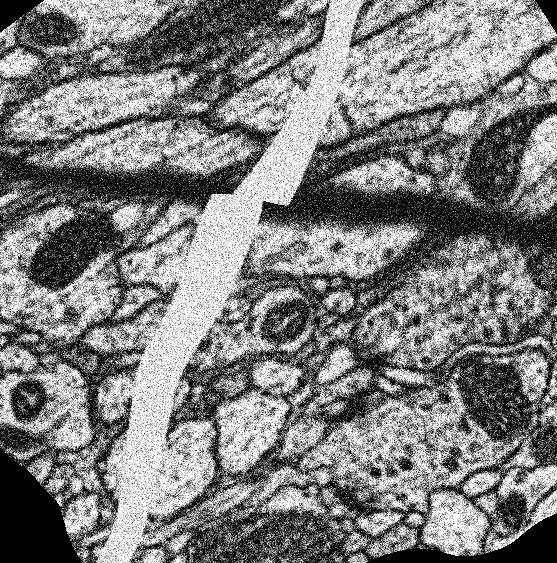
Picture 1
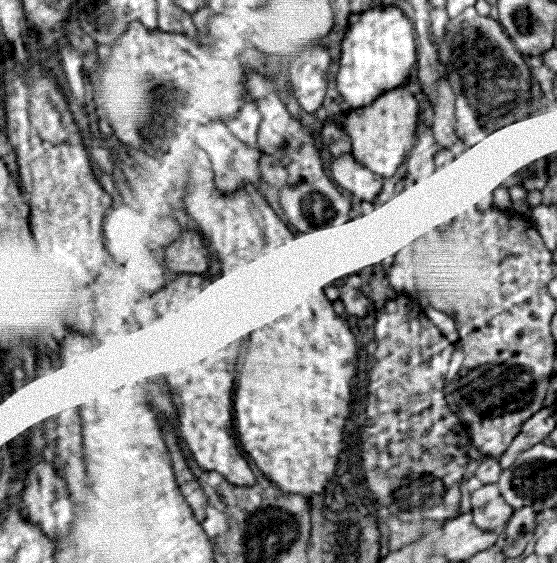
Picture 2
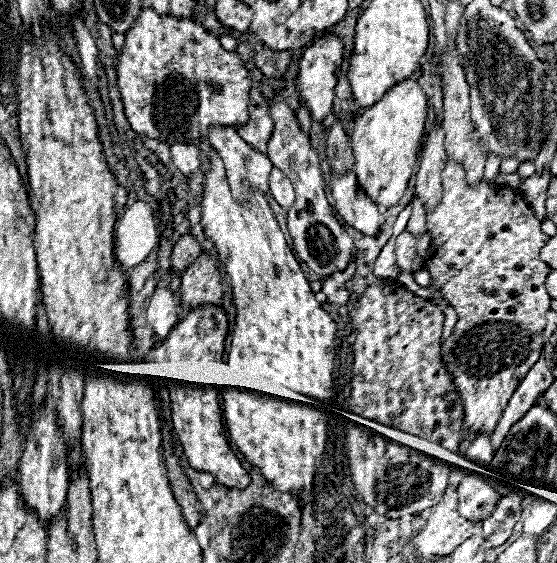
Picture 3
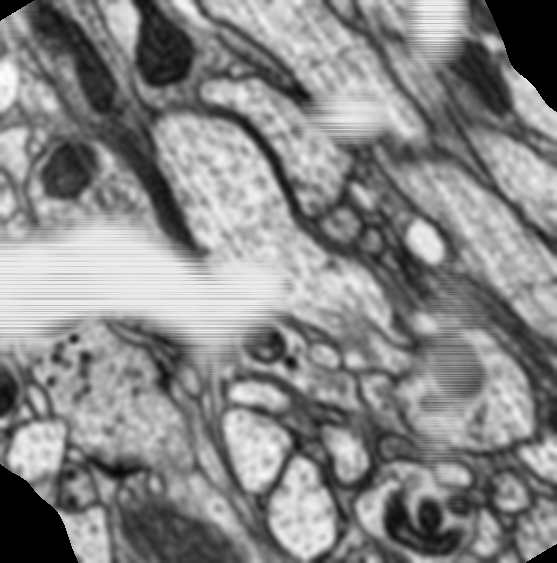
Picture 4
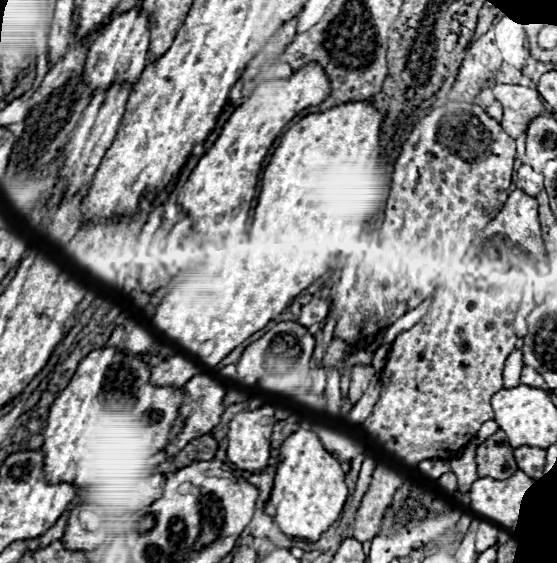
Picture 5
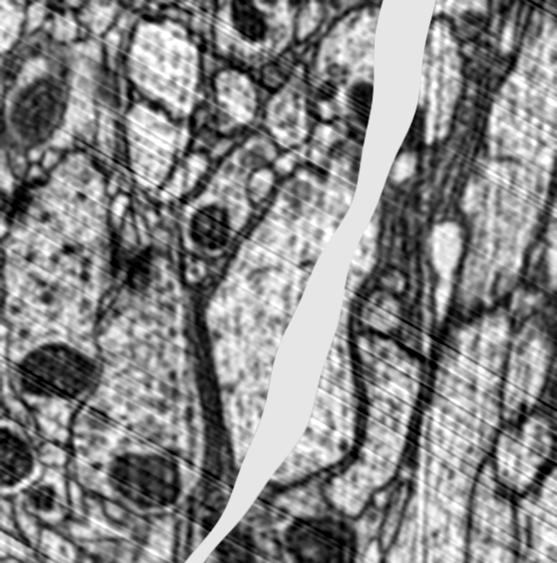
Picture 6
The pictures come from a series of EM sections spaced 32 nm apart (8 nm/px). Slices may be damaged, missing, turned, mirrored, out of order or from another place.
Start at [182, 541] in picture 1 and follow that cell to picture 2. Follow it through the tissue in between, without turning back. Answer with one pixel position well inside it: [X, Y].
[440, 20]

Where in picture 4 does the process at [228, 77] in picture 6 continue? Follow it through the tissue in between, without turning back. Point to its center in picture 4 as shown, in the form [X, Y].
[346, 447]

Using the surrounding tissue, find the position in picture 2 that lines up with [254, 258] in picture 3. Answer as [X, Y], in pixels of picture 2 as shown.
[240, 233]

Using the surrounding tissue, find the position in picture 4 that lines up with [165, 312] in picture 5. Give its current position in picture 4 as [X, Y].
[366, 275]

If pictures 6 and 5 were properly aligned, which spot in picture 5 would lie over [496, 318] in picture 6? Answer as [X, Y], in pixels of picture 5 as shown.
[94, 217]

